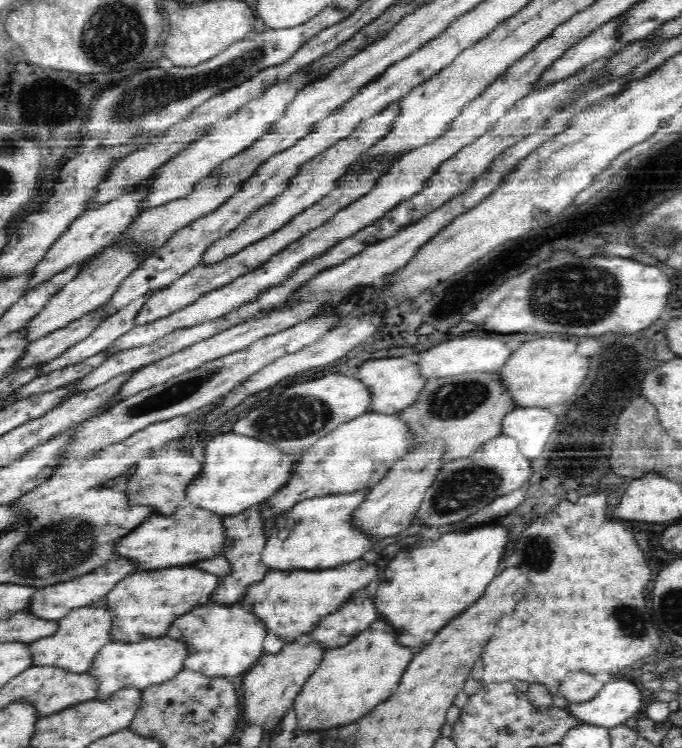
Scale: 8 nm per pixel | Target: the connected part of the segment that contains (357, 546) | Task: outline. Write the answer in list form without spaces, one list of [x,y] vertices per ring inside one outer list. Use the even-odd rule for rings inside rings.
[[[366,490],[298,502],[287,514],[276,518],[261,550],[263,566],[280,571],[318,571],[361,559],[365,551],[375,548],[376,541],[350,527],[350,516],[353,516],[354,508],[362,502],[365,494]]]

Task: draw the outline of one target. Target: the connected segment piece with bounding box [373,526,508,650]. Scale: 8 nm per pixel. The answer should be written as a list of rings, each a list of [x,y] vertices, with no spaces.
[[[482,526],[466,532],[450,532],[442,534],[438,539],[424,540],[416,548],[404,548],[384,570],[384,580],[378,586],[373,601],[380,616],[394,628],[401,646],[418,646],[416,650],[429,643],[446,626],[446,620],[454,616],[454,612],[462,612],[466,604],[472,604],[482,596],[486,586],[496,576],[498,564],[502,560],[502,552],[506,550],[508,530],[504,526]]]

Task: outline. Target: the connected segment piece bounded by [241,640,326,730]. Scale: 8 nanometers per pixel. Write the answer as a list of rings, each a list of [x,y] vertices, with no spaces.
[[[294,640],[284,645],[277,654],[265,653],[258,662],[247,672],[242,680],[242,694],[244,694],[244,714],[246,727],[258,725],[264,730],[272,730],[280,724],[286,712],[294,704],[294,696],[298,696],[298,688],[302,688],[302,680],[314,674],[323,659],[322,644]]]

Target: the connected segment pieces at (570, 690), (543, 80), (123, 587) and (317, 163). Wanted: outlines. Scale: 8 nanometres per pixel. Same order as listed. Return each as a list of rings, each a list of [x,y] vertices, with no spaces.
[[[584,671],[568,673],[557,685],[562,696],[572,704],[592,700],[602,688],[602,682],[598,682],[592,674]]]
[[[617,18],[604,22],[600,28],[590,32],[586,38],[576,42],[564,54],[554,60],[554,64],[548,66],[542,72],[540,80],[530,90],[530,93],[540,87],[548,86],[548,84],[566,80],[569,76],[580,72],[588,63],[616,51],[620,44],[617,41],[618,37],[619,26],[617,26]]]
[[[189,565],[136,571],[126,576],[110,588],[106,600],[102,603],[113,613],[110,639],[130,642],[166,635],[167,628],[175,619],[174,616],[180,616],[190,612],[190,608],[194,606],[210,602],[210,592],[219,585],[220,579],[214,574],[196,570],[196,567]]]
[[[401,98],[392,101],[386,108],[380,109],[375,115],[358,123],[358,126],[355,126],[348,136],[307,160],[298,168],[297,173],[287,182],[286,188],[279,195],[274,196],[270,202],[258,207],[254,212],[250,212],[226,236],[215,240],[203,254],[201,262],[217,263],[224,257],[250,246],[254,241],[270,236],[275,230],[282,228],[282,225],[285,225],[293,216],[324,198],[337,185],[338,179],[351,168],[351,165],[364,155],[364,152],[369,152],[374,144],[378,144],[386,134],[390,133],[393,128],[392,124],[394,120],[397,120],[398,112],[400,112],[400,104]]]

